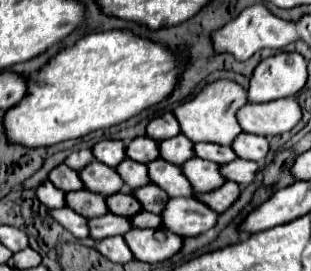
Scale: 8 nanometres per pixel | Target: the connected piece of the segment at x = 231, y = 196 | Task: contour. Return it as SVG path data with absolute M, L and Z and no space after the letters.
M226 181L220 189L214 189L212 193L204 193L204 195L192 193L192 195L198 197L200 201L204 201L204 205L208 205L212 211L222 213L236 201L236 197L240 195L240 187L236 183L232 183L232 181Z

